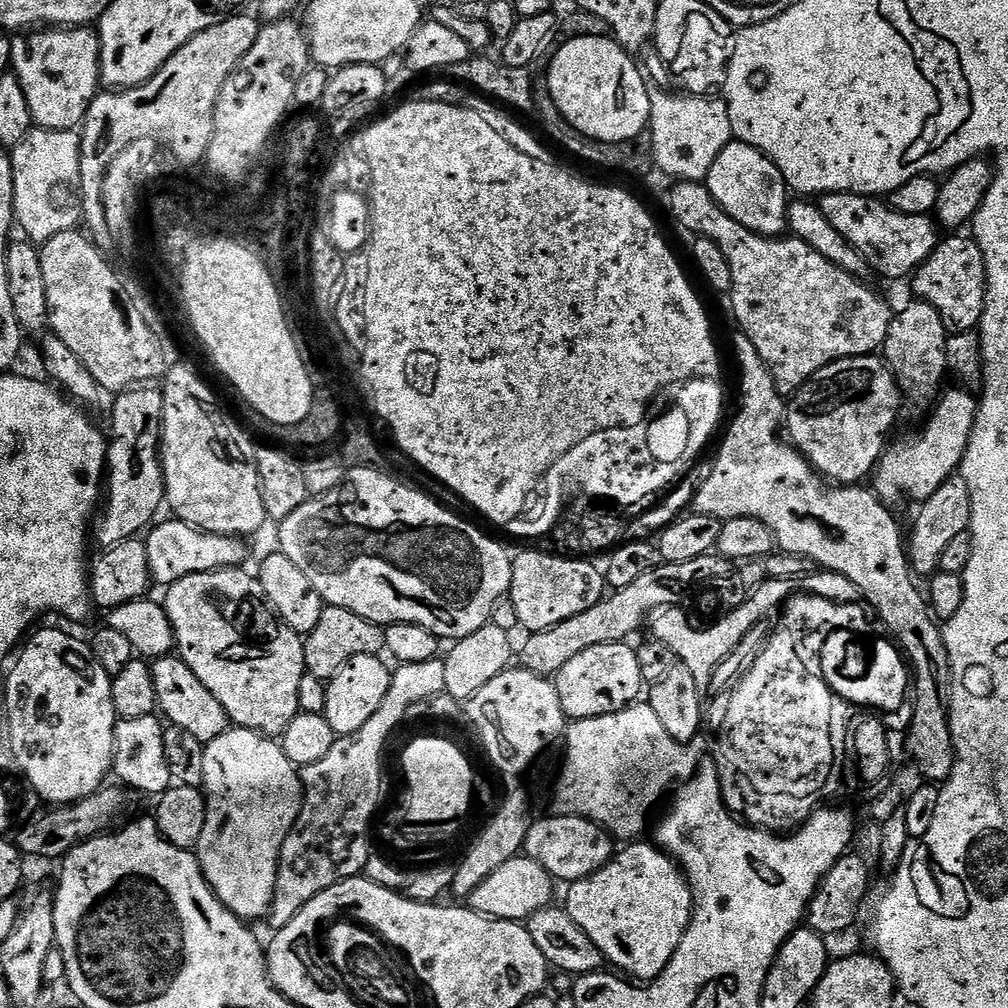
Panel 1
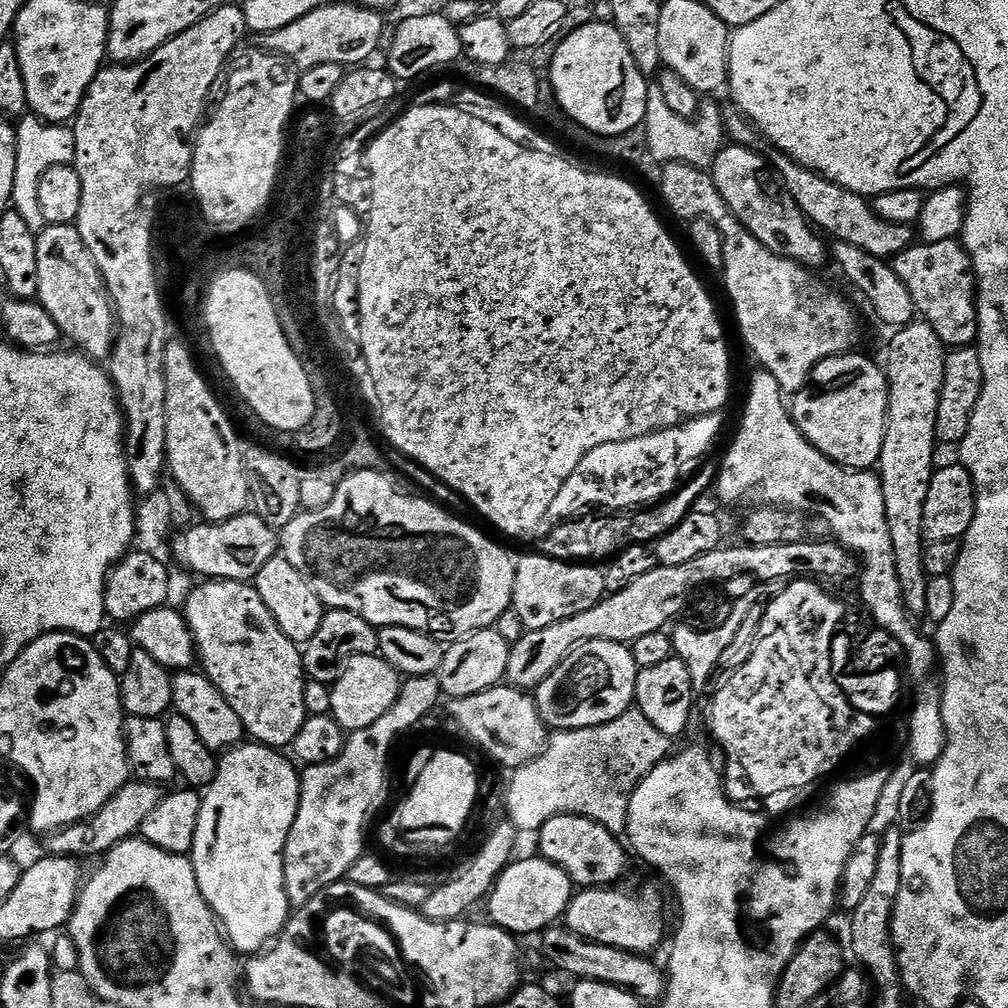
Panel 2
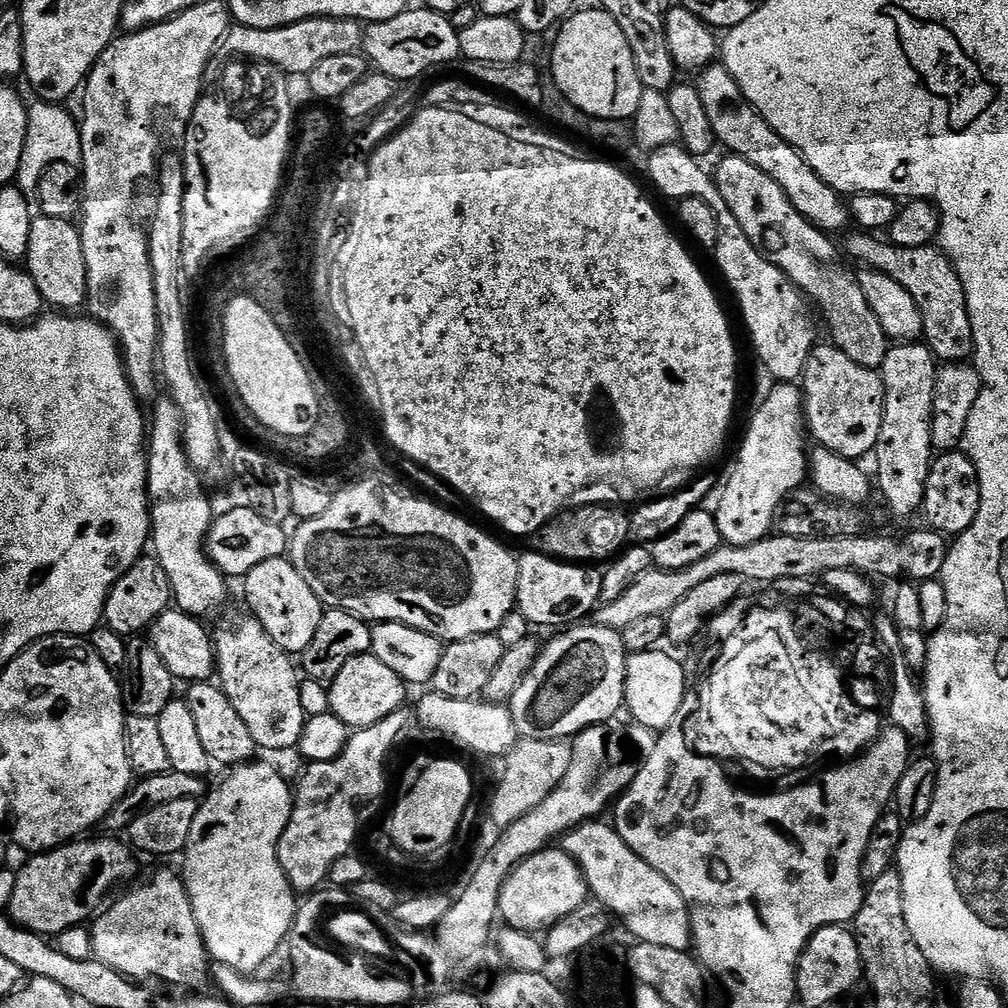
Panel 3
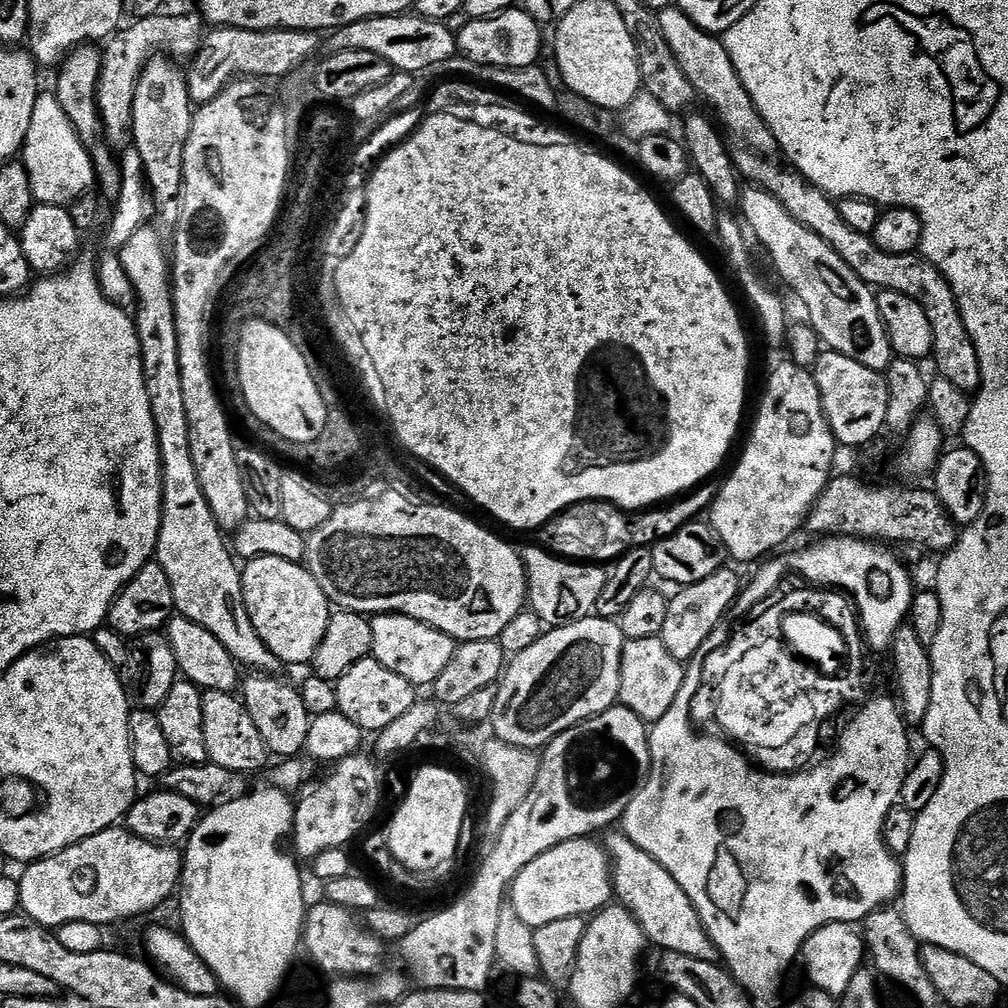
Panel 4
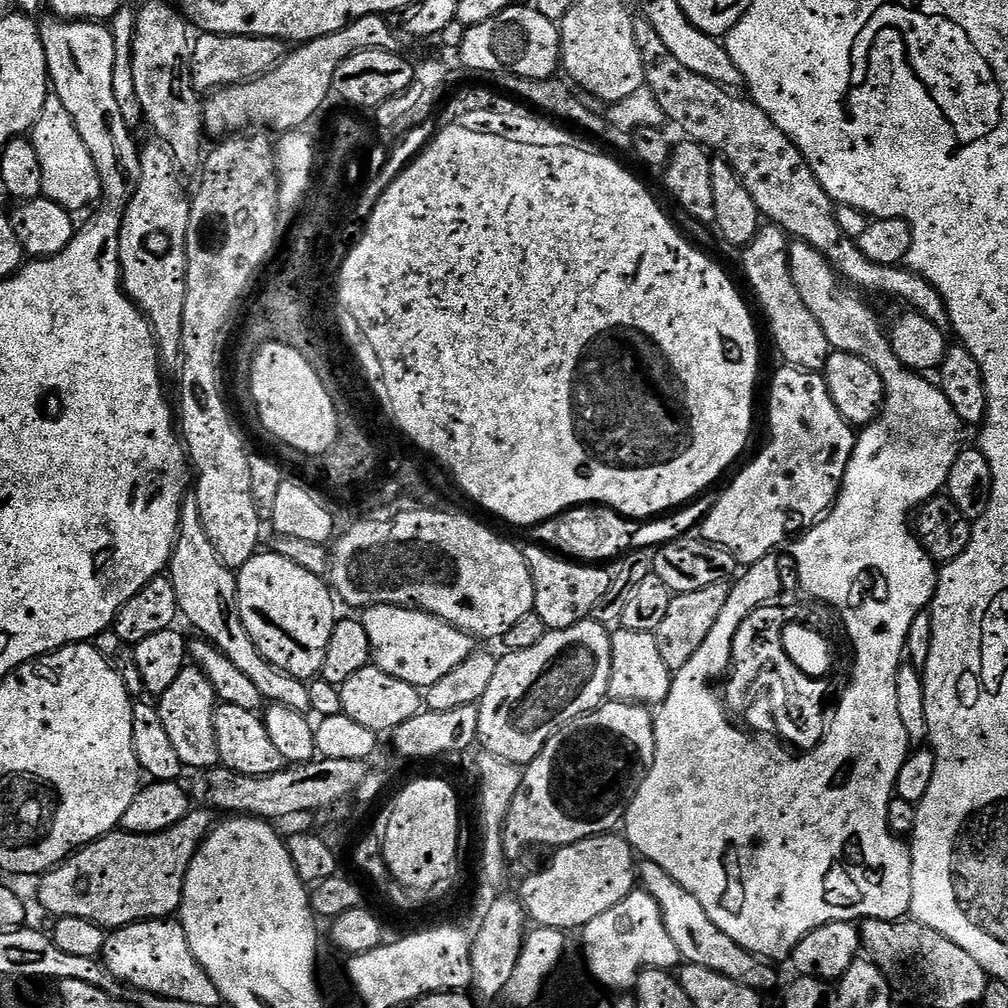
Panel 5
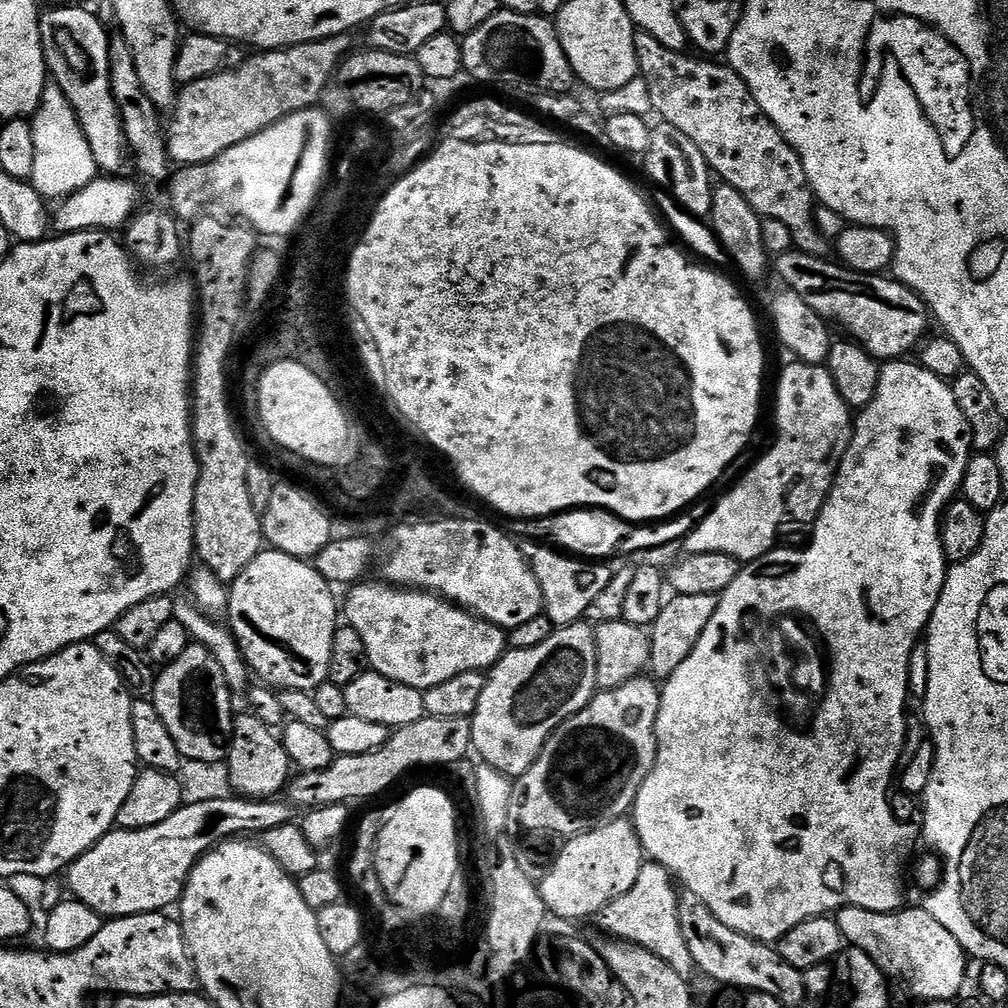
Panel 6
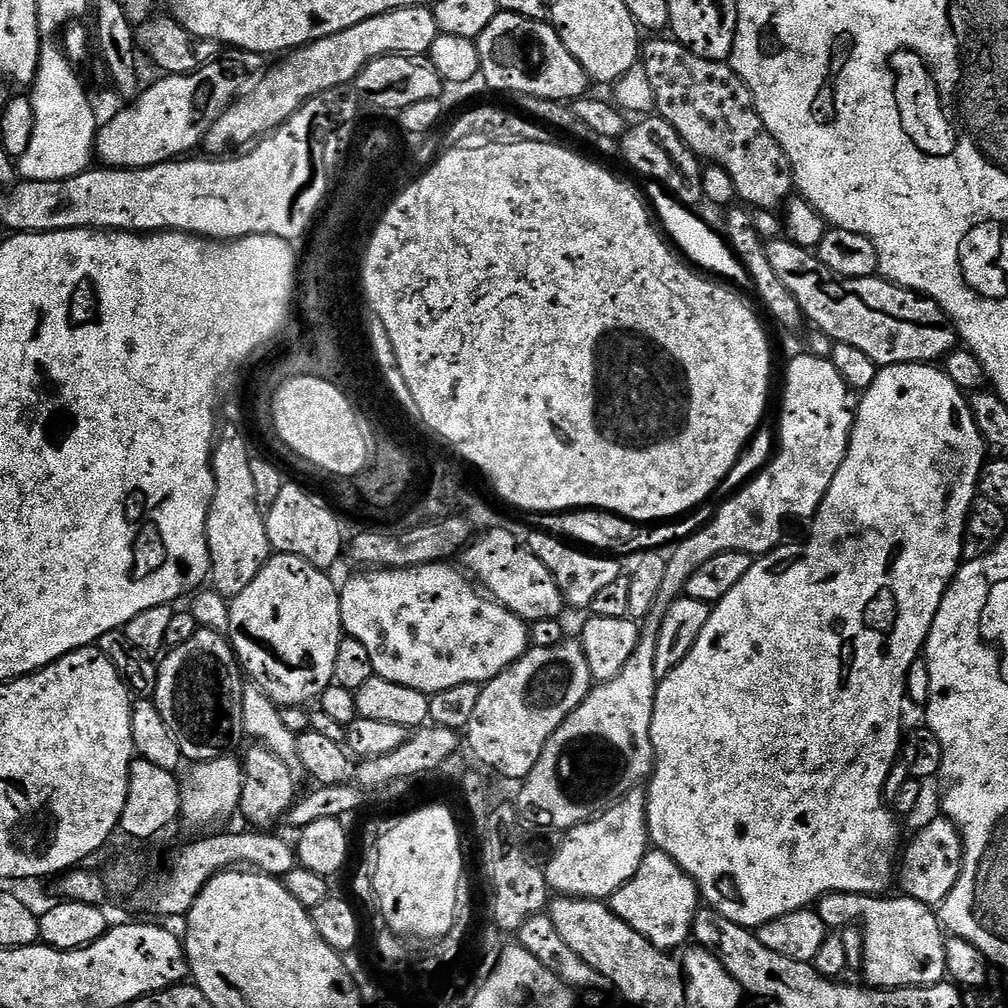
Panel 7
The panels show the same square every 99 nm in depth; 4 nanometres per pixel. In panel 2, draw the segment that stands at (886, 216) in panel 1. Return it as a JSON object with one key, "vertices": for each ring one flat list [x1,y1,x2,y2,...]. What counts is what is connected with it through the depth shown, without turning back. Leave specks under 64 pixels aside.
{"vertices":[[773,151,771,155,770,163,785,190,794,198,798,210,802,210,808,223,825,237,832,236,833,241,850,242,850,246,858,246,858,250,866,250,866,254,885,258,897,256,914,243,914,232,909,225,882,222,865,197,830,182,814,170,803,168,798,161,791,160,783,152]]}

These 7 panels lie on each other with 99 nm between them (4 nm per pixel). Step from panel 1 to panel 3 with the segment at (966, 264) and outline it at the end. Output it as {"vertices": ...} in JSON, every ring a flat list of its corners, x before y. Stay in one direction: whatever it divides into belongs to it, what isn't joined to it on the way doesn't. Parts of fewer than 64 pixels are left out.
{"vertices":[[863,230,849,231,844,238,842,252,849,261,857,260,857,265,890,274,890,278,914,298,918,310,922,310,923,343,935,354,937,361,963,364,973,359,976,343,966,306,966,290,962,290,962,278,958,278,945,252,936,246,898,246,887,238]]}

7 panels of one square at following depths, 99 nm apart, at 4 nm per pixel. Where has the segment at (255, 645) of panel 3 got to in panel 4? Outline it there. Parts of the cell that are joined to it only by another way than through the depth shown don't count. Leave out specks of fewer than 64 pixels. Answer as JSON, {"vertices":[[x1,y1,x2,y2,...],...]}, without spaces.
{"vertices":[[252,674,249,677,242,684,242,699,250,718,254,718,254,726,258,726,258,734,262,734,262,742,266,742,273,757,299,757,306,749,306,738,310,734,312,721,300,697,299,687,295,683,287,684,280,676]]}

